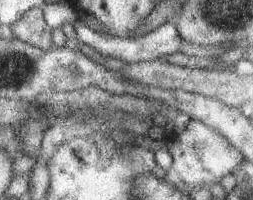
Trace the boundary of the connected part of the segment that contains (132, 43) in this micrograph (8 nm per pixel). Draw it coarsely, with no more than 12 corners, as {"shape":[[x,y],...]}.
{"shape":[[175,22],[142,36],[118,38],[73,25],[84,49],[127,63],[179,52]]}

